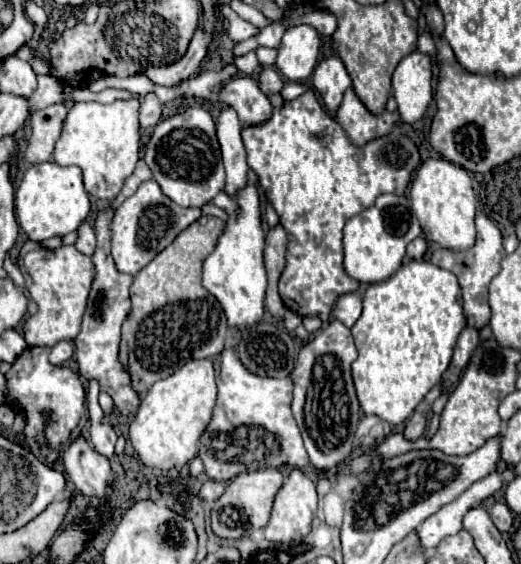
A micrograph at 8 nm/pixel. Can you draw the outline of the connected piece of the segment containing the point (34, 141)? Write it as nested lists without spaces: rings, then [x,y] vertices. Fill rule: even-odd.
[[[55,103],[31,115],[31,137],[25,149],[25,159],[29,163],[49,161],[55,143],[61,137],[67,113],[69,109],[63,103]]]

